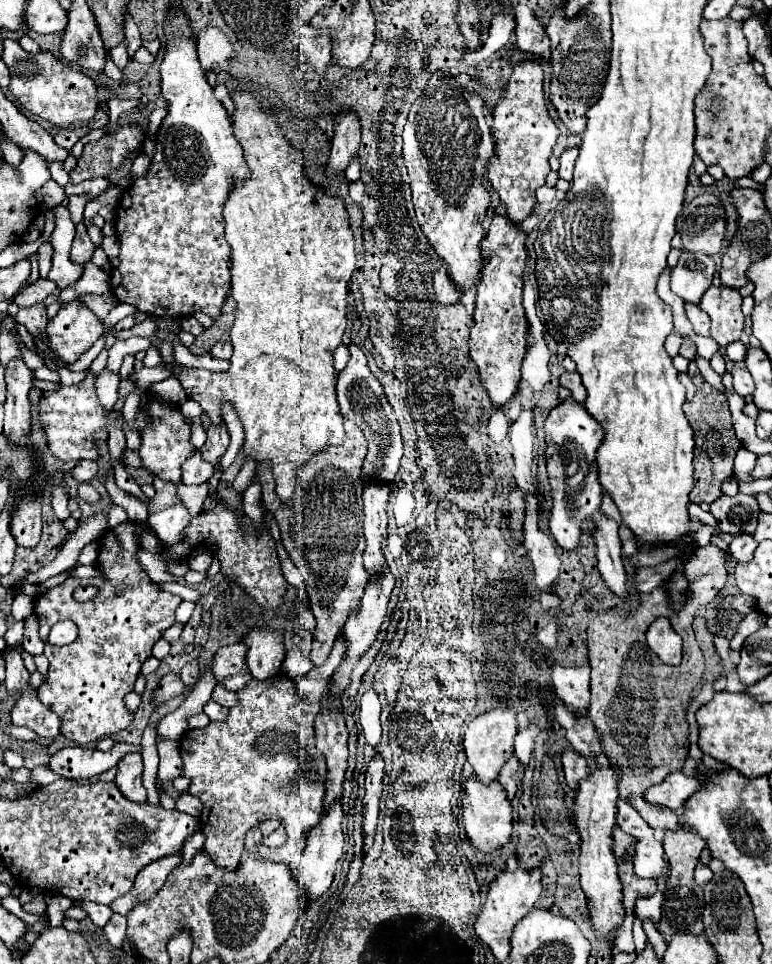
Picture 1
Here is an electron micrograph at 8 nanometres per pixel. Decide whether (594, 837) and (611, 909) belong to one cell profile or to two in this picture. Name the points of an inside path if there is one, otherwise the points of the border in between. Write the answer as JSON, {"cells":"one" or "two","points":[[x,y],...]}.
{"cells":"one","points":[[599,879]]}

